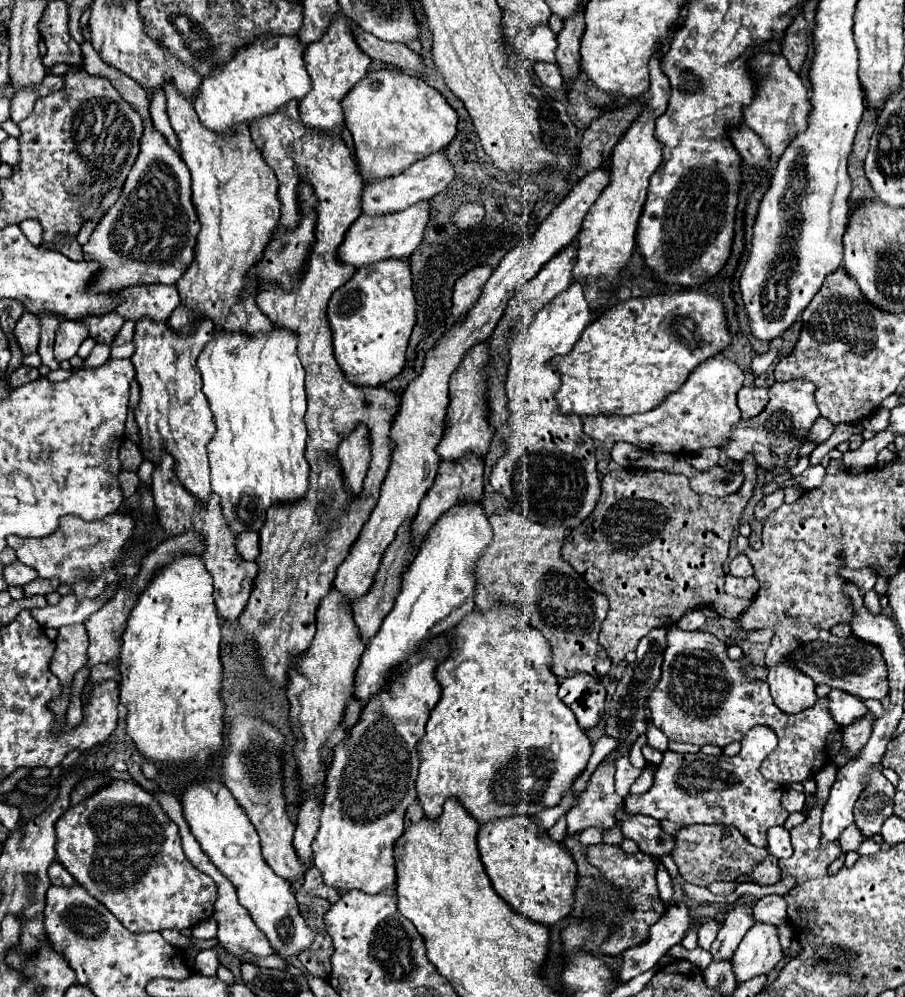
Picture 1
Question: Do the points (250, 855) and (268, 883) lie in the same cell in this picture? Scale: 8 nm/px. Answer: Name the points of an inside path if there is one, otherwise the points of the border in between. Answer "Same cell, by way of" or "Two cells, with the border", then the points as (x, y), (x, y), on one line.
Same cell, by way of (269, 882)

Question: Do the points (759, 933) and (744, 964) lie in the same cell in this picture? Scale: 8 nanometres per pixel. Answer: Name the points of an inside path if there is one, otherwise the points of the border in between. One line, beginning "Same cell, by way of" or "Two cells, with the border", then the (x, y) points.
Same cell, by way of (749, 949)

